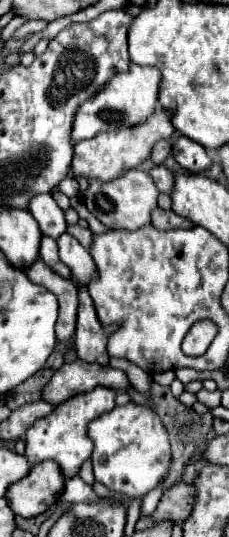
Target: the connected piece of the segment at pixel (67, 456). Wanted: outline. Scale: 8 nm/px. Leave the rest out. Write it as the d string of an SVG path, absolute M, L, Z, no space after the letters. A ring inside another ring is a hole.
M96 387L94 391L76 395L68 399L66 403L60 403L50 415L38 419L28 431L26 431L26 459L30 465L42 463L44 459L52 459L60 465L60 471L64 479L72 479L78 475L82 463L90 459L92 455L92 441L86 435L88 423L100 417L102 413L108 413L116 403L114 403L116 391L108 387Z

